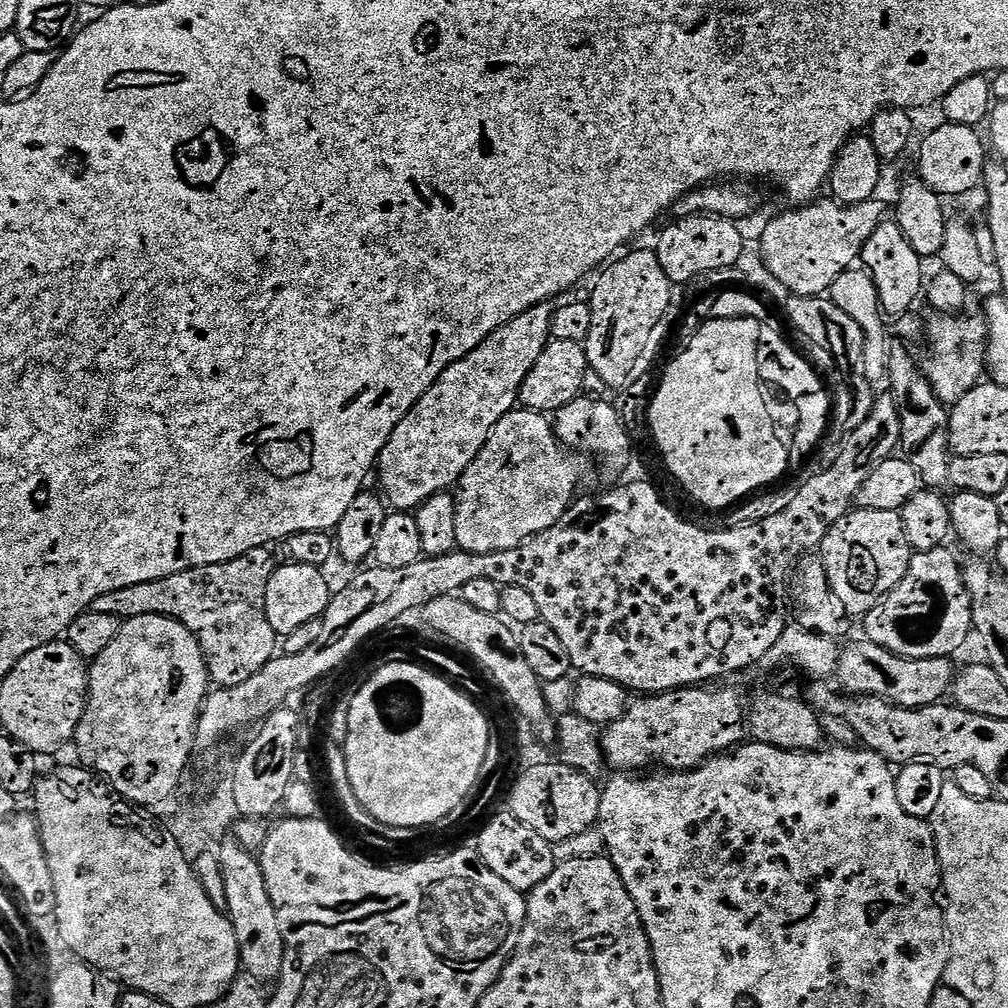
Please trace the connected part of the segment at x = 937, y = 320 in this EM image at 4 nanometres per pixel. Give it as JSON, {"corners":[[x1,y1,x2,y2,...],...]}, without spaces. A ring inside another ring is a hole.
{"corners":[[936,314,926,324,926,340,928,336,932,343,932,353,928,356,928,364,926,363,926,375,940,399,949,406,981,383,986,372,988,324,983,315,964,315]]}

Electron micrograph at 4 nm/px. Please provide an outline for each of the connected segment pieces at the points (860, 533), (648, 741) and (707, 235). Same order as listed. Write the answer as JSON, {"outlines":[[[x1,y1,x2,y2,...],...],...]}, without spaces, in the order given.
{"outlines":[[[865,508,849,511,824,535,822,545,829,586,836,604,844,612,853,612,856,618,863,617,887,592,894,590,898,582,902,582,913,551,908,545,900,512]],[[720,686,675,688,672,692,633,699,628,710,622,714,622,718,618,718,603,729,600,750,604,754,607,767,616,768,612,770,620,774,636,774,653,766,663,766,668,770,691,770,700,767,705,760,737,747,746,736,745,705,740,705,740,696,735,692,735,687,716,687]],[[681,216,673,219,673,224,657,238,656,244,654,243,654,251,658,262,662,262,662,270,666,270,666,278,670,278,673,285,680,286,680,284,688,284,691,280,696,280,699,276,708,276,711,272,724,272,727,268,732,268,744,256,744,236,740,233,741,225,735,220,727,220,725,216]]]}

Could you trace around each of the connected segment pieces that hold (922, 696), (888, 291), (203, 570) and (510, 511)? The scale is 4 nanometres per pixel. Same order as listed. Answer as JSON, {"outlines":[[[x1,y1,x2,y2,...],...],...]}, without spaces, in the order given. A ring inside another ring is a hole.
{"outlines":[[[859,638,853,644,844,644,840,649,840,661,834,675,835,682,841,684,845,693,853,697,878,696,899,708,925,708,931,704,941,703,949,695,952,681,956,679,957,669,952,668,953,661,949,657,942,658,906,658,894,654,877,644,871,644,866,638]],[[886,218,880,223,878,230,870,234,862,253,862,264,872,275,874,285,877,286,880,307,889,317,897,318,913,311,912,303,919,296,921,299,922,289,926,284,925,261,914,250,914,246,906,242,906,234,902,234,895,219]],[[271,547,255,548,230,562,218,562,210,566,198,566,178,574,170,574,170,578,158,578,154,582,138,582,138,586,122,586,110,594,102,594,93,602,91,611,98,614,114,614,121,621,130,618,142,618,142,614,158,614,169,616,172,620,182,622,194,638,198,638,198,646,204,655,208,667,209,681,216,688,242,686,249,678,254,678,270,662,278,652,278,637,274,626,270,626,270,618,266,618,266,586,270,586,270,578,276,573,278,561]],[[523,406,507,412,498,426,490,430,486,446,478,450,478,458,474,458,474,462,470,462,470,466,466,466,466,470,460,475,459,485,454,492,458,522,457,549,470,554,494,554,494,550,514,550,514,546,550,530,550,526,557,524,568,513,568,509,573,507,580,483,591,472,594,472,594,468,589,457,582,452,565,448,556,437,553,421,545,413,532,412]]]}

